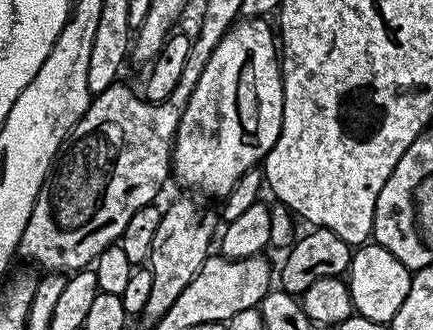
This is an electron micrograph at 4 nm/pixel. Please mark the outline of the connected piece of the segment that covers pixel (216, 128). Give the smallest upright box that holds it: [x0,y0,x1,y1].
[171,18,282,200]

